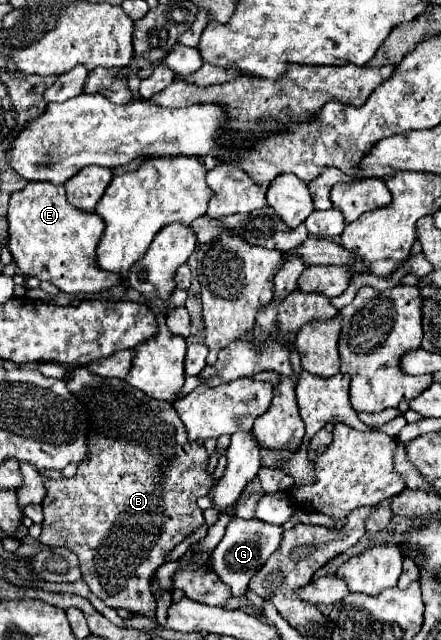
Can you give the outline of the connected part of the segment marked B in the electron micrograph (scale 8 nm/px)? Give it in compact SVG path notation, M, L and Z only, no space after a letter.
M79 367L75 369L69 379L67 379L67 387L69 391L85 401L85 405L89 407L91 411L91 417L93 417L93 429L89 433L89 457L87 461L83 461L77 469L77 475L71 477L71 479L49 479L47 481L47 495L43 499L43 515L45 515L45 521L43 521L43 533L39 537L39 541L47 547L67 547L71 549L77 557L79 557L79 567L81 567L81 573L83 573L83 581L89 585L89 589L105 601L105 605L113 607L113 609L127 609L127 611L133 611L133 613L143 613L143 615L151 615L155 613L155 599L151 595L151 579L157 571L157 567L161 567L165 561L167 561L167 555L187 537L191 535L195 529L199 529L205 519L203 519L203 511L197 507L197 499L207 495L209 489L215 485L213 477L207 473L207 451L203 447L201 441L189 441L187 439L187 433L185 433L185 425L181 423L177 411L173 409L173 405L163 405L163 401L155 401L151 397L147 397L143 391L139 389L133 389L129 387L125 381L121 379L103 379L99 375L93 375L89 369L85 367Z

